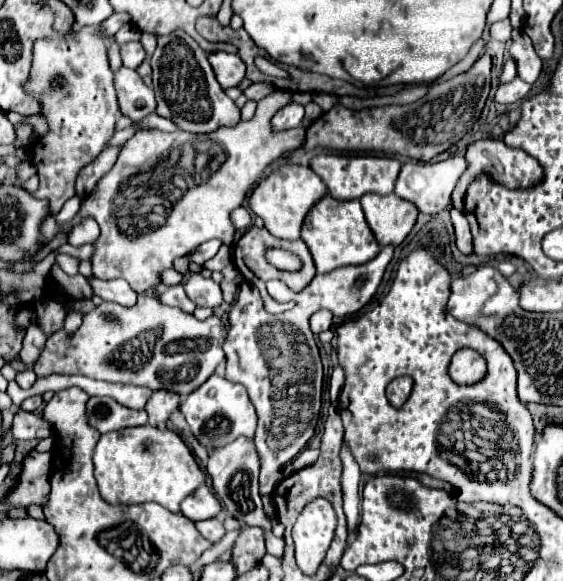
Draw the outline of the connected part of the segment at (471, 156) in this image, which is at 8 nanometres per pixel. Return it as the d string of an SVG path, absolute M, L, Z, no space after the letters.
M484 138L484 140L472 142L468 146L466 160L470 162L470 166L468 166L466 174L458 180L458 186L452 194L452 204L454 204L454 208L460 208L460 210L462 210L462 198L466 194L466 186L470 184L470 178L474 178L474 174L478 174L478 172L488 172L492 178L496 178L498 182L502 182L504 186L510 186L510 188L526 188L526 186L534 186L534 184L538 184L538 180L542 180L542 168L532 156L528 156L524 150L508 148L502 140L496 140L496 138Z

